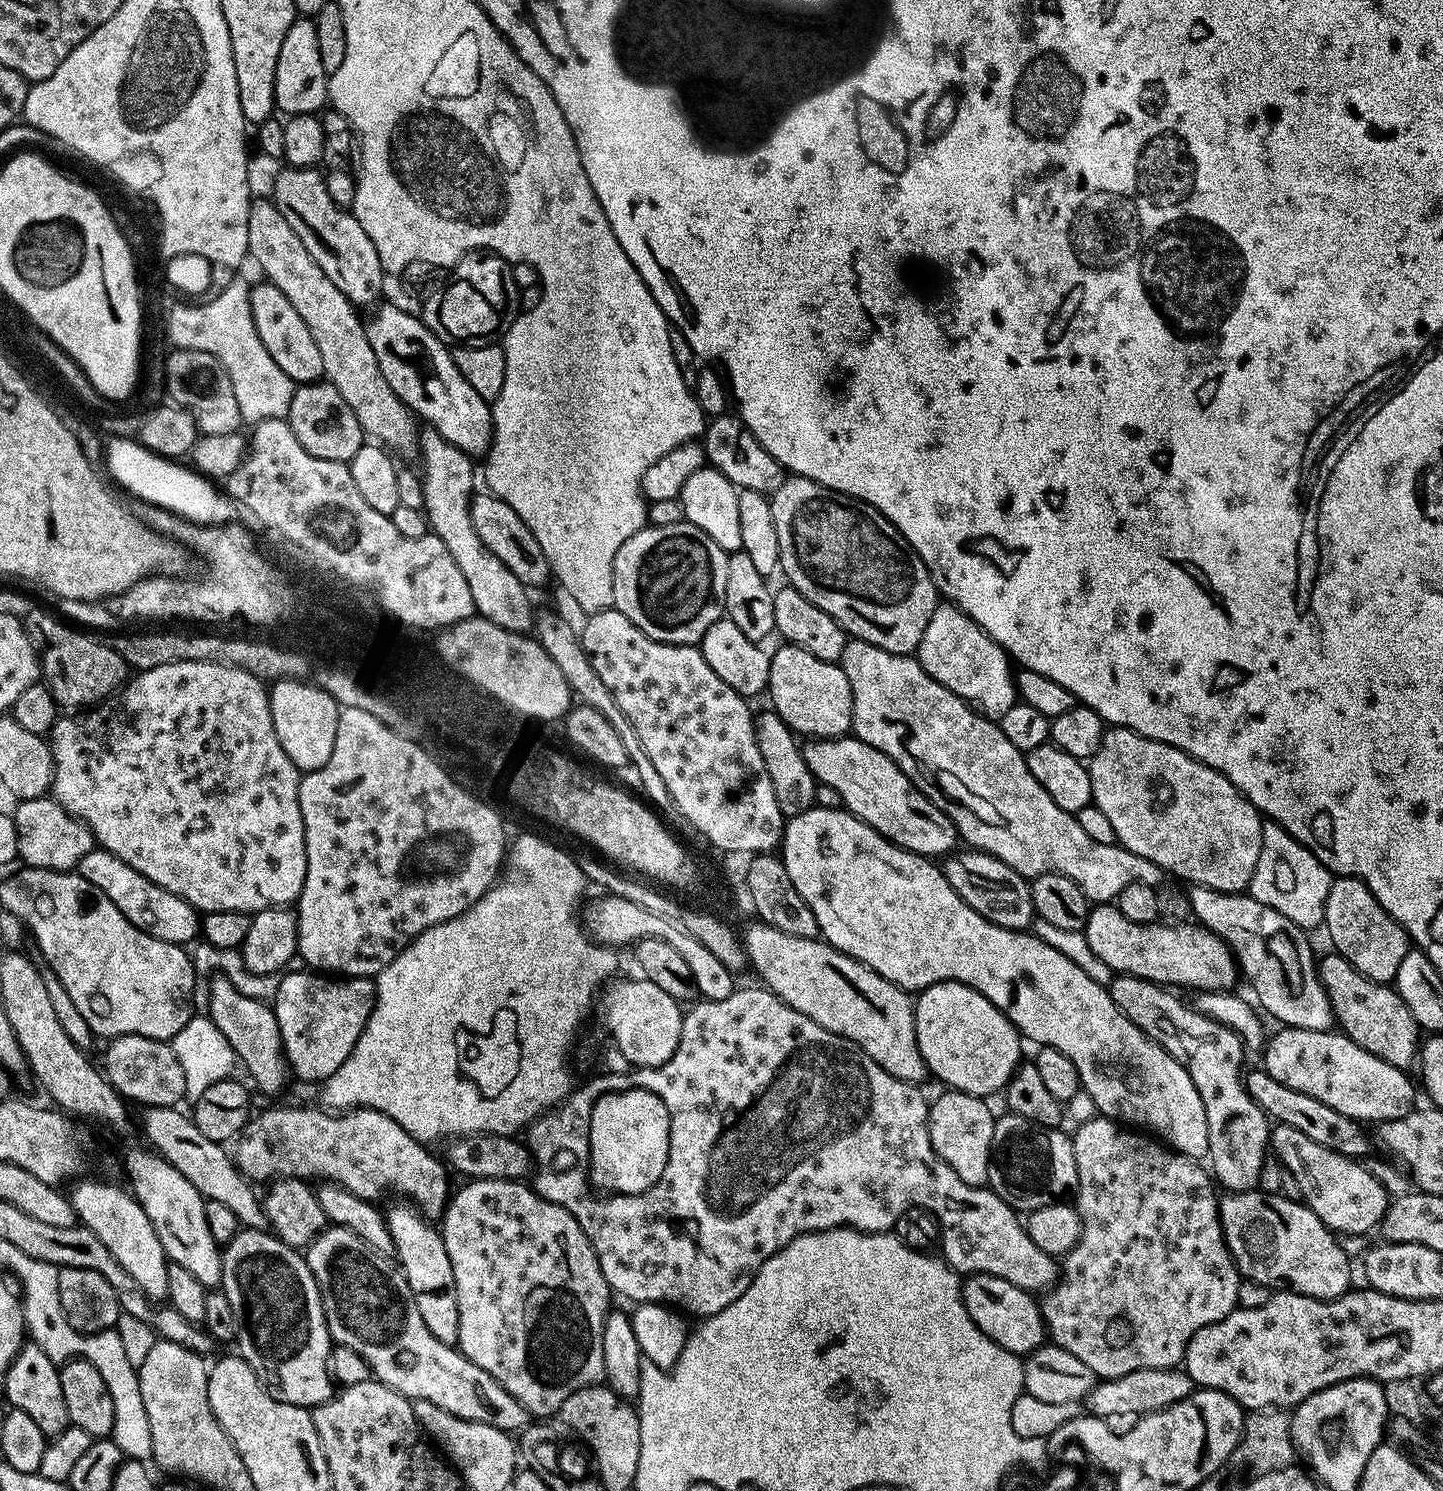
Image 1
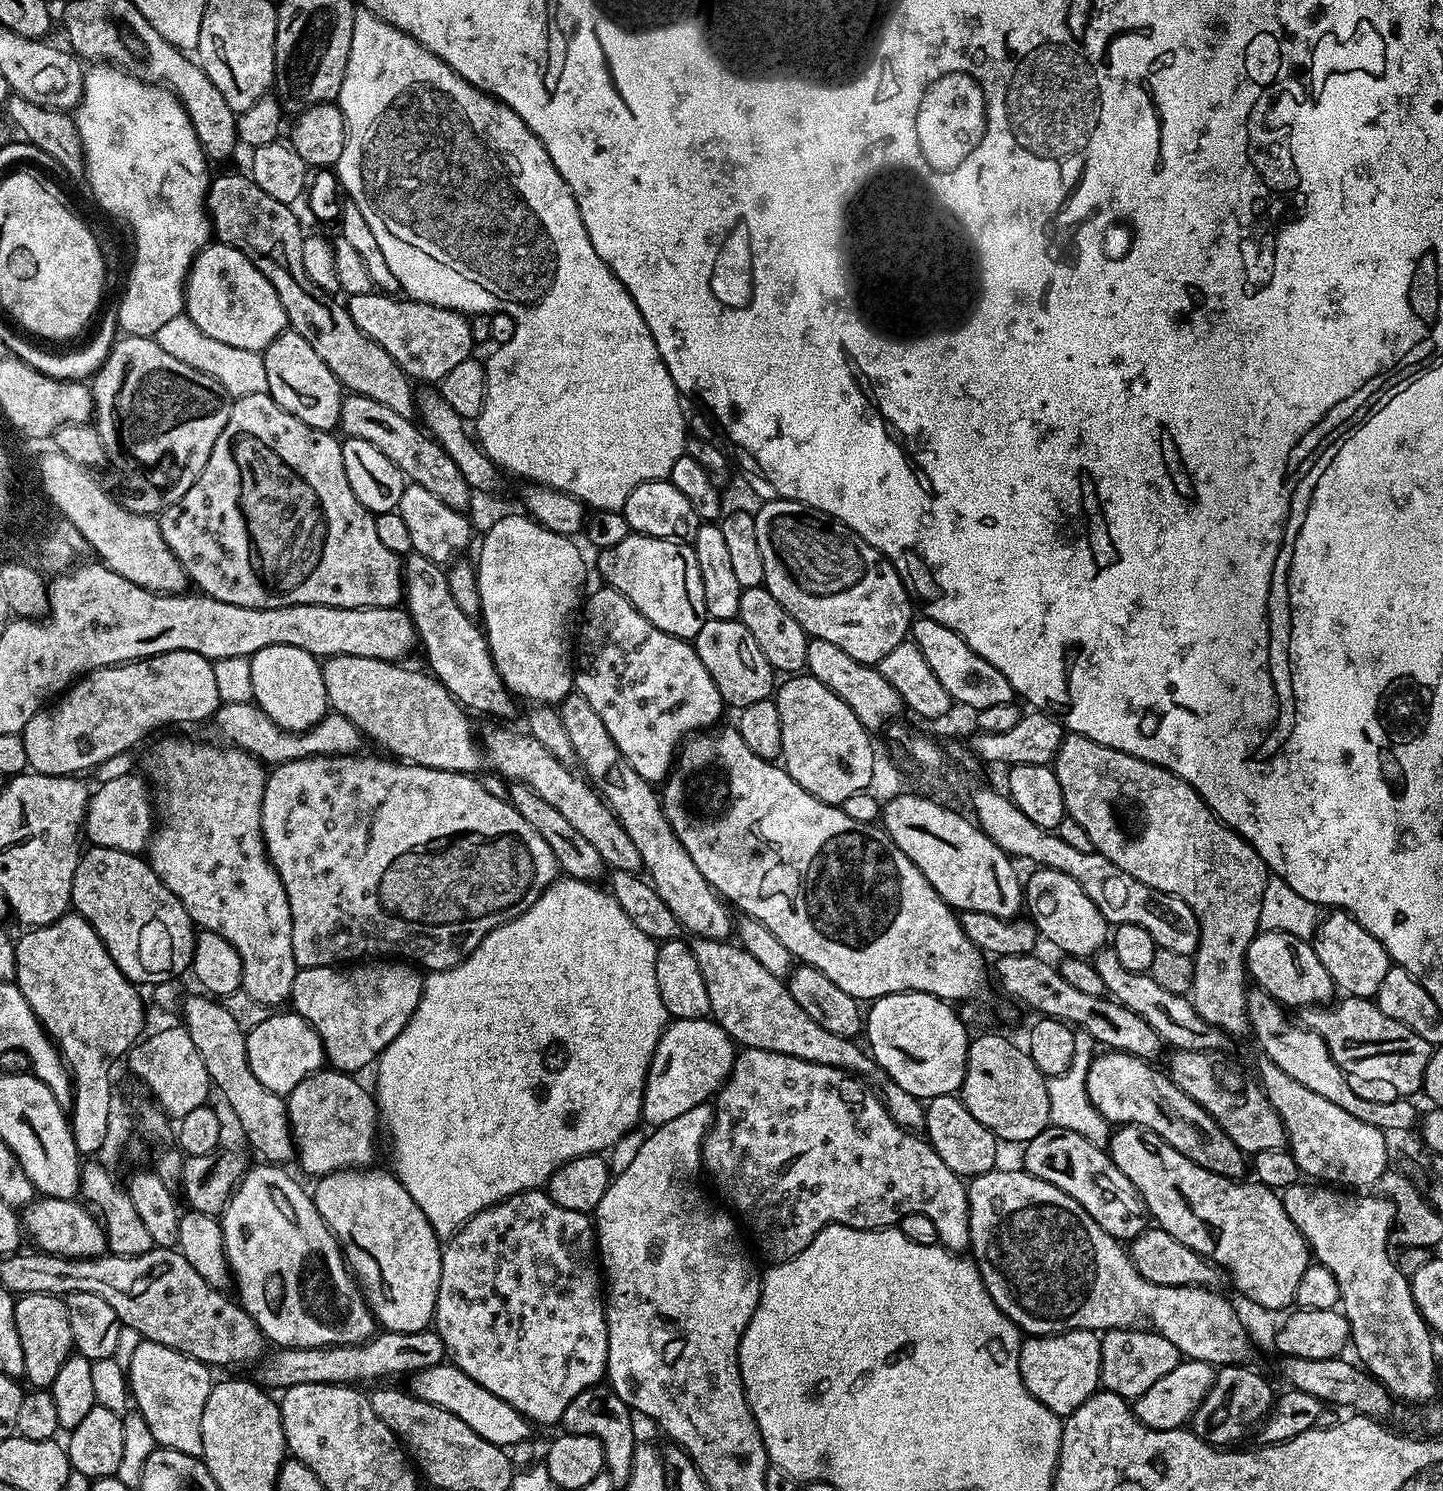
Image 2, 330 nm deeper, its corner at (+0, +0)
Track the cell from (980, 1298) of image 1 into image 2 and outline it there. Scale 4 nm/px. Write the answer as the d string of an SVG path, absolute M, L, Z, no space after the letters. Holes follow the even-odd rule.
M1070 1330L1053 1336L1028 1336L1020 1346L1020 1373L1026 1390L1054 1415L1066 1418L1101 1387L1100 1336L1090 1330Z

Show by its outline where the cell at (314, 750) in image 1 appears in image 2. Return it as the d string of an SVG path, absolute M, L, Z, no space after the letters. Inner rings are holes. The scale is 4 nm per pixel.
M266 646L250 657L252 699L274 723L287 732L305 732L327 716L328 695L321 661L298 646Z

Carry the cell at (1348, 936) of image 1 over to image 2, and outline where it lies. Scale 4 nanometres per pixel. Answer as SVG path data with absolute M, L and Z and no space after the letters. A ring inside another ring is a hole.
M1332 910L1329 916L1319 921L1316 933L1311 938L1311 946L1314 954L1318 954L1322 966L1330 973L1333 985L1341 988L1344 996L1375 997L1378 986L1382 986L1382 978L1386 978L1386 970L1390 961L1382 942L1370 934L1356 921L1355 916L1343 910Z

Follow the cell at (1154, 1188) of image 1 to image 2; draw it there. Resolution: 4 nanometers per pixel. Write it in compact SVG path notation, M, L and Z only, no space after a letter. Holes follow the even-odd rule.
M1109 1328L1100 1336L1100 1382L1107 1391L1125 1398L1146 1394L1158 1378L1163 1378L1180 1364L1182 1357L1174 1342L1166 1342L1151 1330Z

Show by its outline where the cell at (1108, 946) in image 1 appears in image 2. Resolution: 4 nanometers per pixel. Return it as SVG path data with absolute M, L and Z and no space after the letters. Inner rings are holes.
M1037 867L1035 871L1029 880L1023 881L1022 891L1027 919L1036 927L1039 939L1049 940L1058 951L1064 952L1060 954L1068 958L1095 957L1110 940L1110 925L1106 918L1102 918L1102 910L1086 898L1082 886L1078 886L1070 874L1042 867Z

